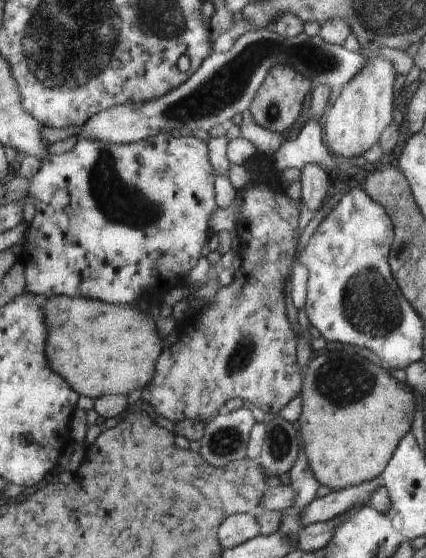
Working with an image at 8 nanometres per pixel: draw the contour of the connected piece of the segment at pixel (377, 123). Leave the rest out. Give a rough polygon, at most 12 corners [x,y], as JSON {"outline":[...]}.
{"outline":[[383,55],[324,112],[326,146],[364,154],[392,124],[396,70]]}

